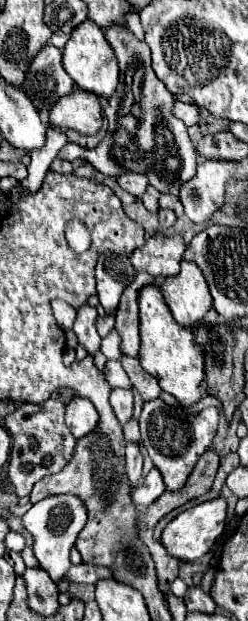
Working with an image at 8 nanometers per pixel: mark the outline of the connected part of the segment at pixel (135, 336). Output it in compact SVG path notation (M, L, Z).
M136 274L134 282L130 282L120 298L120 306L116 312L116 330L122 338L122 354L126 356L138 356L140 348L140 332L138 332L138 292L154 284L156 278L152 274Z

